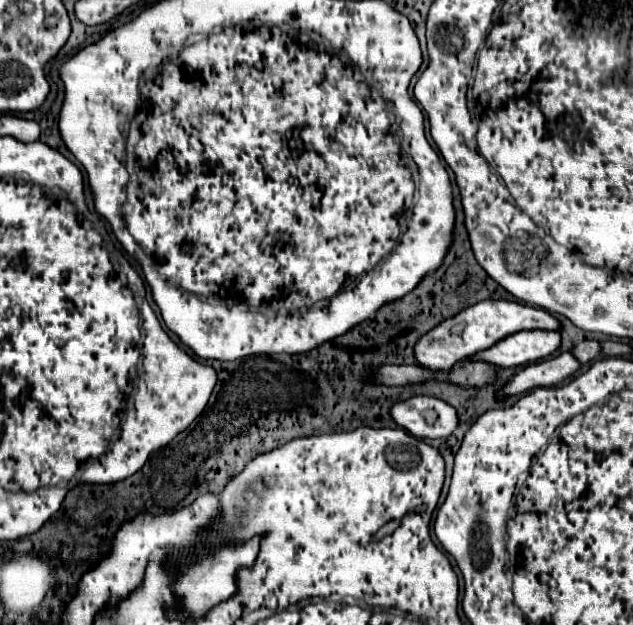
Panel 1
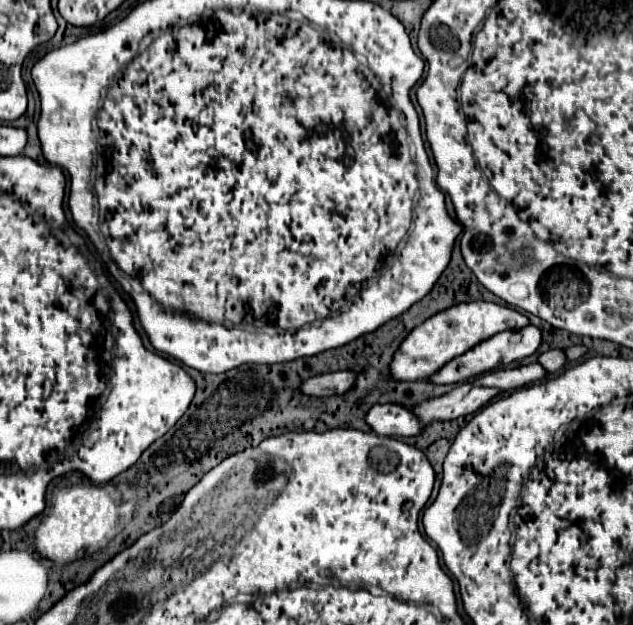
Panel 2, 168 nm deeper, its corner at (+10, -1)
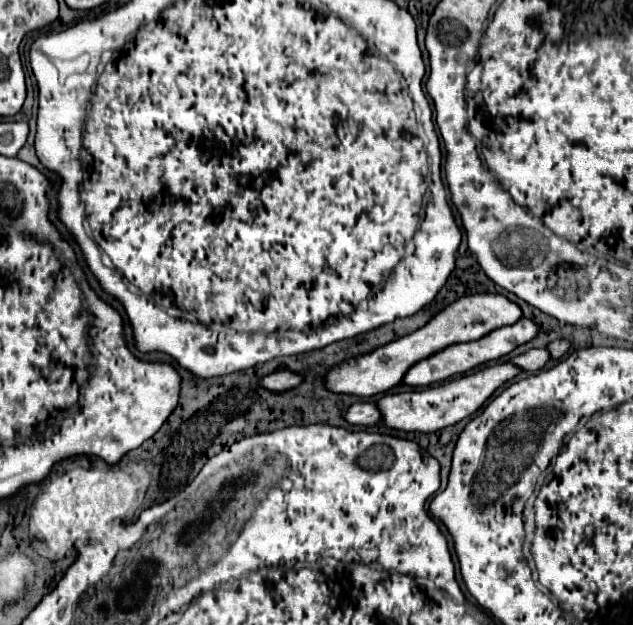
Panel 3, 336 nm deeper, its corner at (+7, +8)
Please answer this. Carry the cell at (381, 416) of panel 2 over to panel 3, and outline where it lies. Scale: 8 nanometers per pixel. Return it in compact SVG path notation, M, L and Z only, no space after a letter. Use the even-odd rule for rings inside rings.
M358 402L352 404L350 410L344 414L344 418L350 424L358 424L358 426L376 426L382 422L380 410L376 408L374 402Z

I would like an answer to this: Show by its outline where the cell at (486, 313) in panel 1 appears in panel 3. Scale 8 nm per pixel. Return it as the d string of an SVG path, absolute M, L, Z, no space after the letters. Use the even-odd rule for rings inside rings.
M486 292L486 294L472 294L472 296L458 298L448 308L444 308L436 316L432 316L432 320L428 320L428 324L424 324L416 332L412 332L400 340L394 340L392 344L384 344L370 354L364 354L360 358L348 360L346 364L332 368L332 372L326 376L326 386L332 392L356 394L356 396L374 396L374 394L386 392L392 386L400 384L404 374L418 360L424 360L424 358L452 346L452 344L478 340L500 326L508 326L508 324L518 322L520 318L522 318L520 306L502 294L488 294Z

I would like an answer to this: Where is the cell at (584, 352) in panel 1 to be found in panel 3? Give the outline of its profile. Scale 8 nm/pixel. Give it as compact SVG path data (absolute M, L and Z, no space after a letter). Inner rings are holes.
M532 348L532 350L528 350L526 354L512 358L512 362L514 362L516 366L520 366L522 370L528 370L528 372L538 372L538 370L542 370L548 360L550 360L550 356L548 356L548 350L546 350L546 348Z

